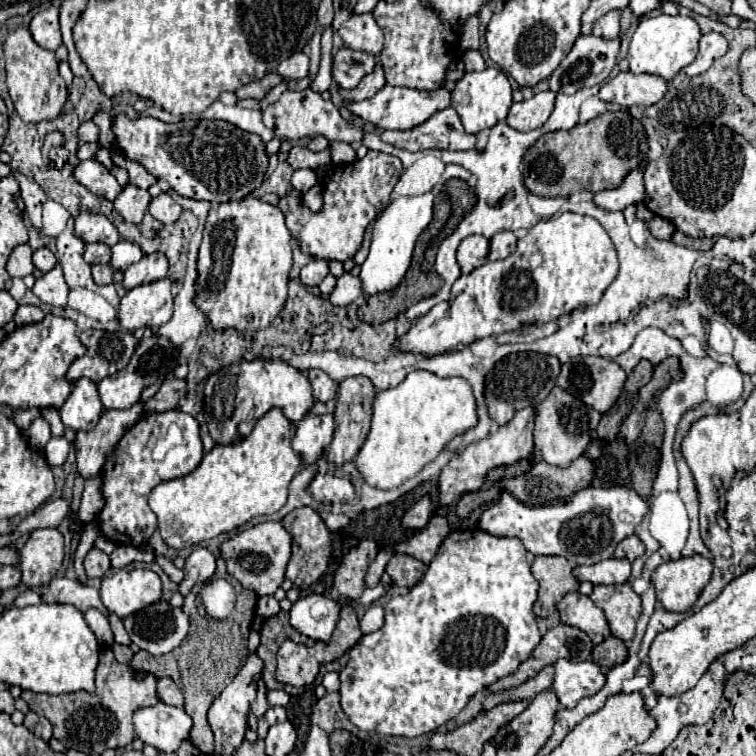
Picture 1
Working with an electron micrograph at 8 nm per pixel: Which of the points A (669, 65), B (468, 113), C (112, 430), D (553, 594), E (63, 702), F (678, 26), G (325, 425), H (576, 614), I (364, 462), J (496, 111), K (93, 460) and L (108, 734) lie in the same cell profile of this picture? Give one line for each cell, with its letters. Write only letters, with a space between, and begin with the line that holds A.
A F
B J
C K
D
E L
G
H
I

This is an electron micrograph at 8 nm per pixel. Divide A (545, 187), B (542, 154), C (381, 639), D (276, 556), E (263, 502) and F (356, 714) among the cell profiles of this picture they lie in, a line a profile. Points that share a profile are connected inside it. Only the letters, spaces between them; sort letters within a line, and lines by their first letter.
A B
C F
D
E

